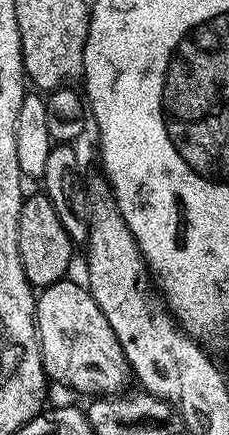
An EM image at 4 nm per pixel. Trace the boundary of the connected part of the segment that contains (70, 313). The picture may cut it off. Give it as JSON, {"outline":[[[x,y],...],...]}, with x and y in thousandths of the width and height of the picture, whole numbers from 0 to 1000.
{"outline":[[[275,639],[162,674],[148,747],[166,754],[166,793],[205,867],[323,901],[380,901],[380,913],[493,910],[528,903],[550,871],[572,871],[568,837],[541,805],[454,731],[454,713],[419,703],[389,660]]]}

